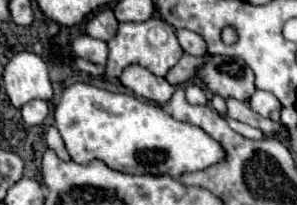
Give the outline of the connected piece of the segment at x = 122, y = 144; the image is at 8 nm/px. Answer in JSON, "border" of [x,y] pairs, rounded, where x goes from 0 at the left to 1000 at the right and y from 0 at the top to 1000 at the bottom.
{"border":[[[249,405],[215,434],[182,580],[229,746],[269,805],[337,776],[370,824],[411,844],[606,863],[626,834],[680,834],[761,776],[747,707],[734,707],[687,629],[572,571],[539,512],[471,493],[451,463],[370,454],[296,405]]]}

